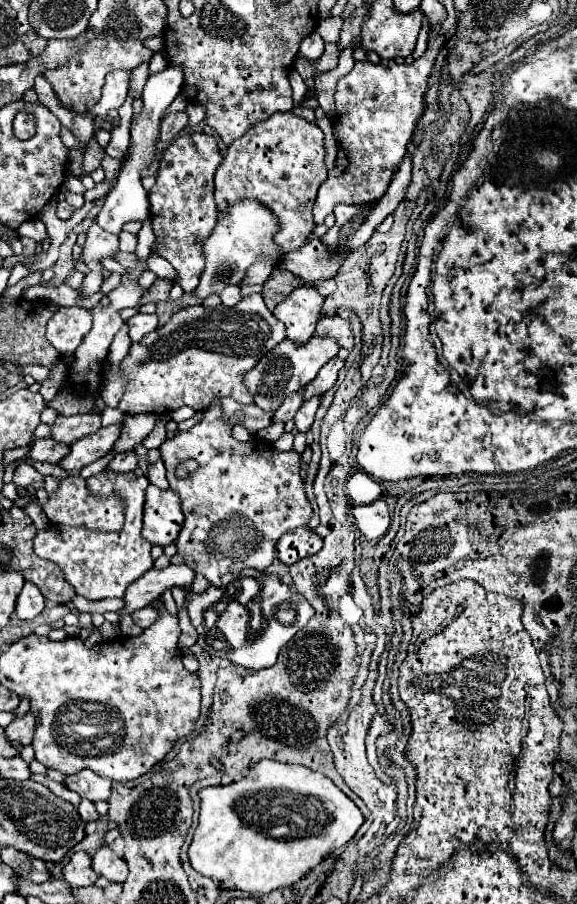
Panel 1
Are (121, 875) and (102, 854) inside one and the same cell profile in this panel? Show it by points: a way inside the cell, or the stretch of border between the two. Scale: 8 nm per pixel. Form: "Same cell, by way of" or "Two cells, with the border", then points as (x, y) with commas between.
Same cell, by way of (109, 871)

